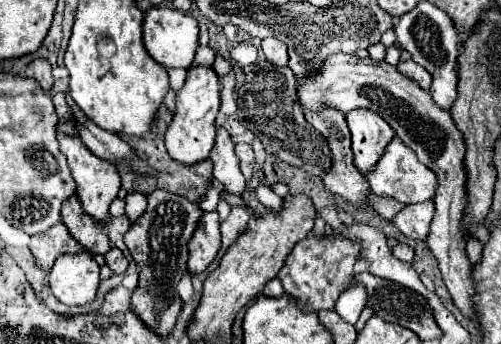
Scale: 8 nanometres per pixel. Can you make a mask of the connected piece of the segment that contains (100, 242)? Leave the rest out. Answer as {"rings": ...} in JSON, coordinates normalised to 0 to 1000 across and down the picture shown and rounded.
{"rings":[[[144,573],[124,596],[124,648],[136,660],[140,683],[184,741],[220,730],[216,683],[208,677],[204,654],[188,654],[172,619],[164,619],[164,602],[156,596],[156,573]]]}

